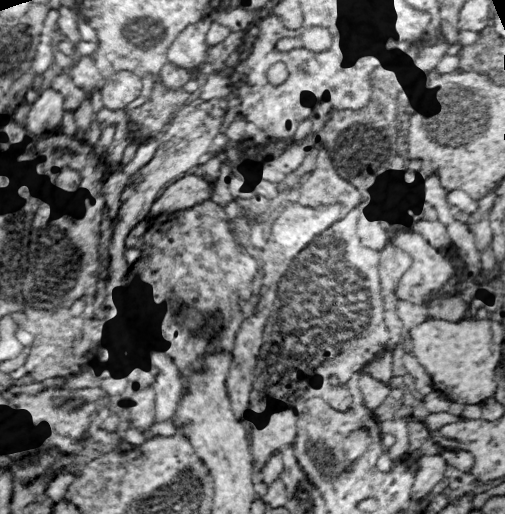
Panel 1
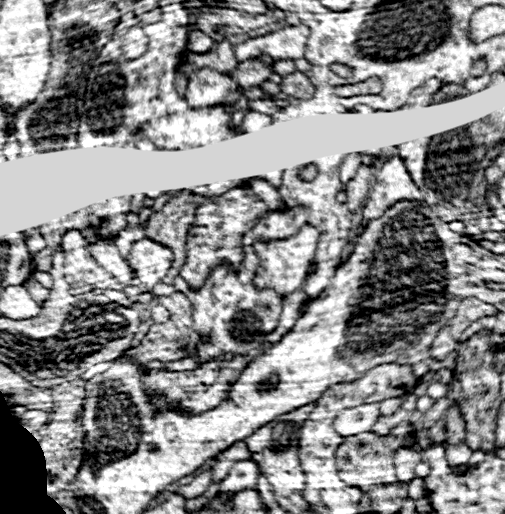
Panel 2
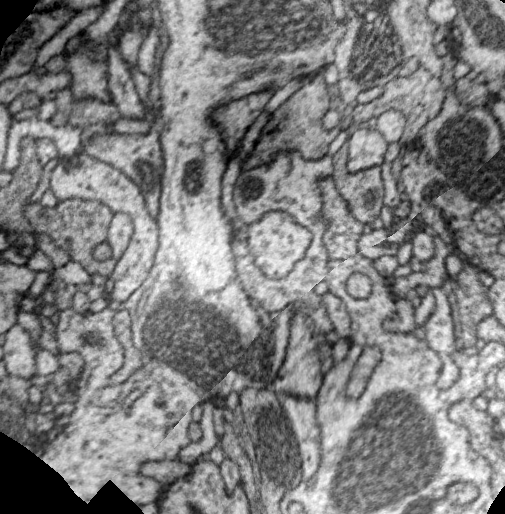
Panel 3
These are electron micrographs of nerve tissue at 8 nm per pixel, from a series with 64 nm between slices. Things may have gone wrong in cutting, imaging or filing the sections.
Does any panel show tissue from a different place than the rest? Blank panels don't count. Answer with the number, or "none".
none

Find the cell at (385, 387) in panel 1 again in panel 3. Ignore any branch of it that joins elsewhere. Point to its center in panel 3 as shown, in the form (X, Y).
(119, 230)

